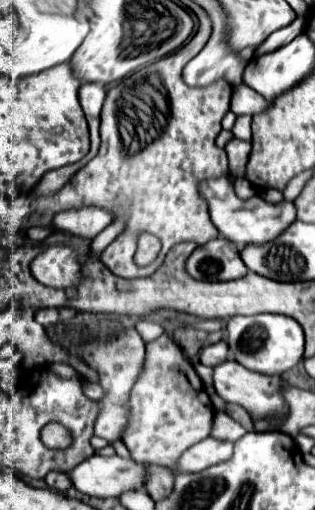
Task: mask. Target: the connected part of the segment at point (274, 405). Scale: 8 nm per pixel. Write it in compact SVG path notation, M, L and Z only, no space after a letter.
M225 361L213 367L213 385L217 395L227 403L237 403L245 407L253 417L265 417L265 415L287 415L287 403L281 397L281 377L269 377L259 375L255 371L249 371L241 367L237 361Z

